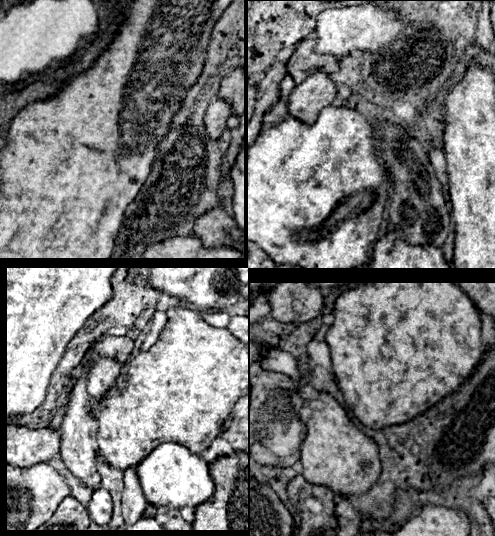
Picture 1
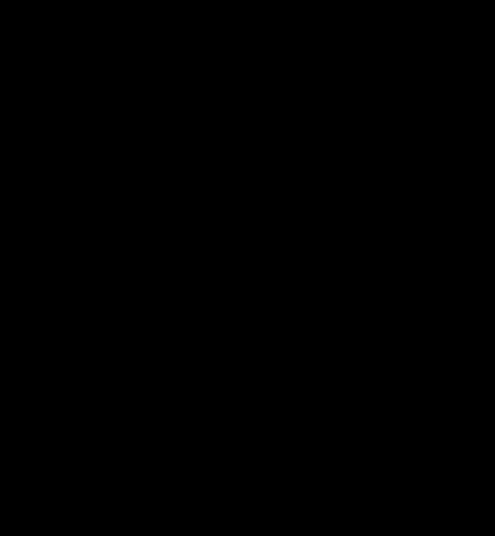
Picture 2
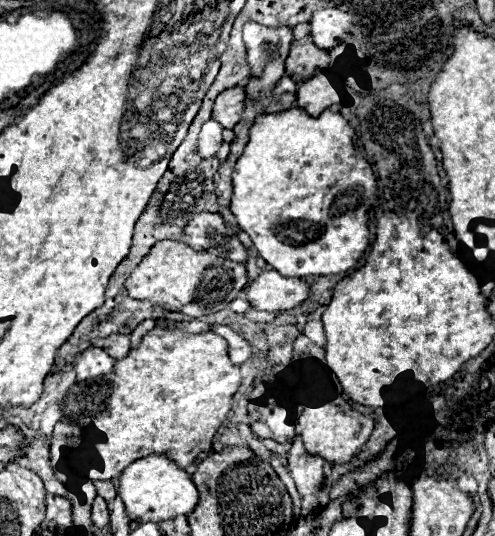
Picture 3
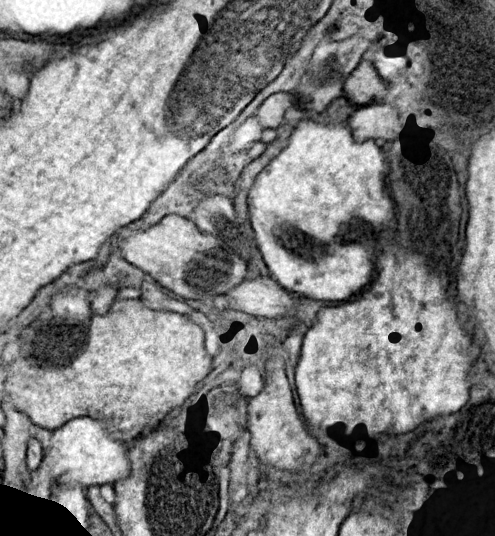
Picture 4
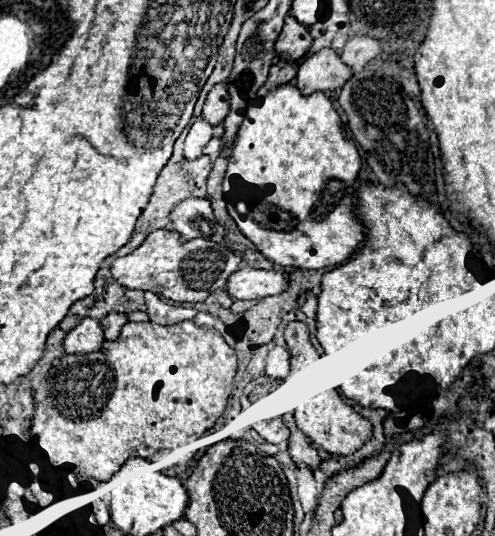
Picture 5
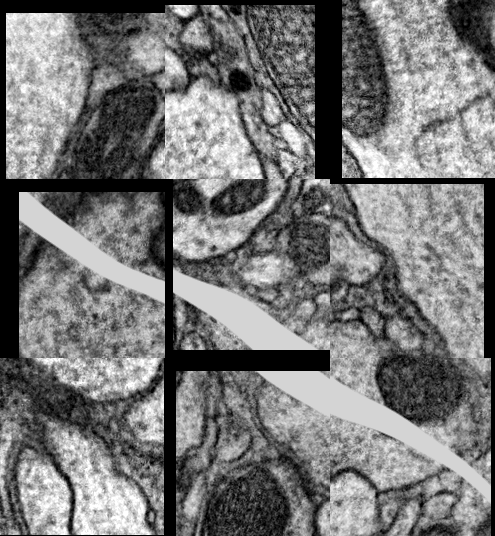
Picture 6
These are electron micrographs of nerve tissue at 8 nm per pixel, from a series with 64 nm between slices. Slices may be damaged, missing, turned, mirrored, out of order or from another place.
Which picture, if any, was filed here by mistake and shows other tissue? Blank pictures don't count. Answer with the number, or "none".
none

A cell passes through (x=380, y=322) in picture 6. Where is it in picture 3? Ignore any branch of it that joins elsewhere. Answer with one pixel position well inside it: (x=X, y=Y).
(x=119, y=346)

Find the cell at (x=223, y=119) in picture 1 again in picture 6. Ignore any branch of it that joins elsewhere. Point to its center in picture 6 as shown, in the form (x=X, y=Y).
(x=287, y=132)

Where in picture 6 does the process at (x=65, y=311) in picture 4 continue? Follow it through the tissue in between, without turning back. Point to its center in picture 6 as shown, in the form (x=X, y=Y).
(x=405, y=338)

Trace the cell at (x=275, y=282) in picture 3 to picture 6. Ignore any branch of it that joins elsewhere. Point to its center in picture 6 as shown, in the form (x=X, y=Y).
(x=269, y=270)

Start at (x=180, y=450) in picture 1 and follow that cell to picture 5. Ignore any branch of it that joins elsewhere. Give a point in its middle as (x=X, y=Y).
(x=144, y=500)

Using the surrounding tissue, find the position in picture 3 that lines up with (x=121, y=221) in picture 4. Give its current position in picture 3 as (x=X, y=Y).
(x=113, y=261)

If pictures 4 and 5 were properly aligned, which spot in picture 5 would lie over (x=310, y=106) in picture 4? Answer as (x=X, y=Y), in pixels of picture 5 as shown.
(x=253, y=83)

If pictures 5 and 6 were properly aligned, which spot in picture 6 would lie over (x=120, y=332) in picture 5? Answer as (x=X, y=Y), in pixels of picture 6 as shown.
(x=368, y=332)

